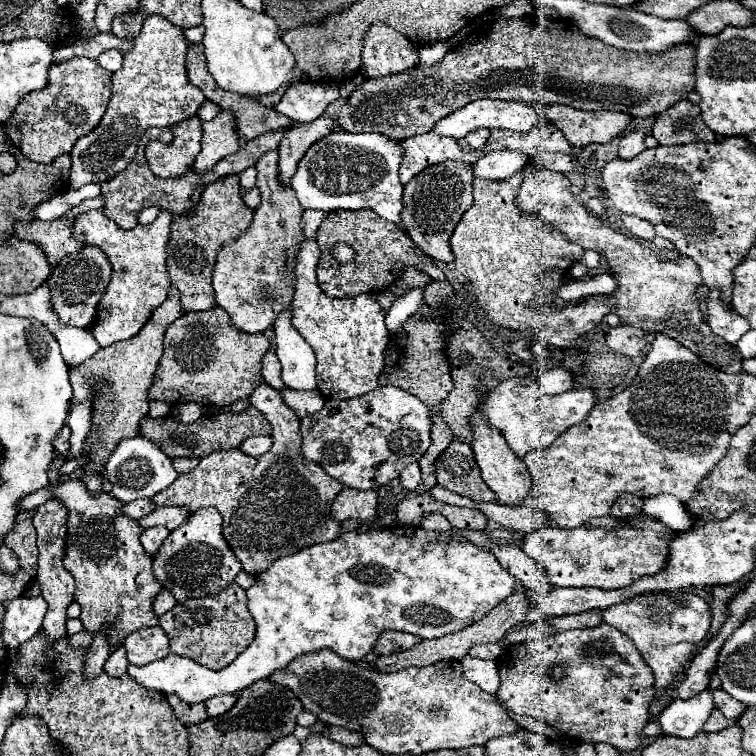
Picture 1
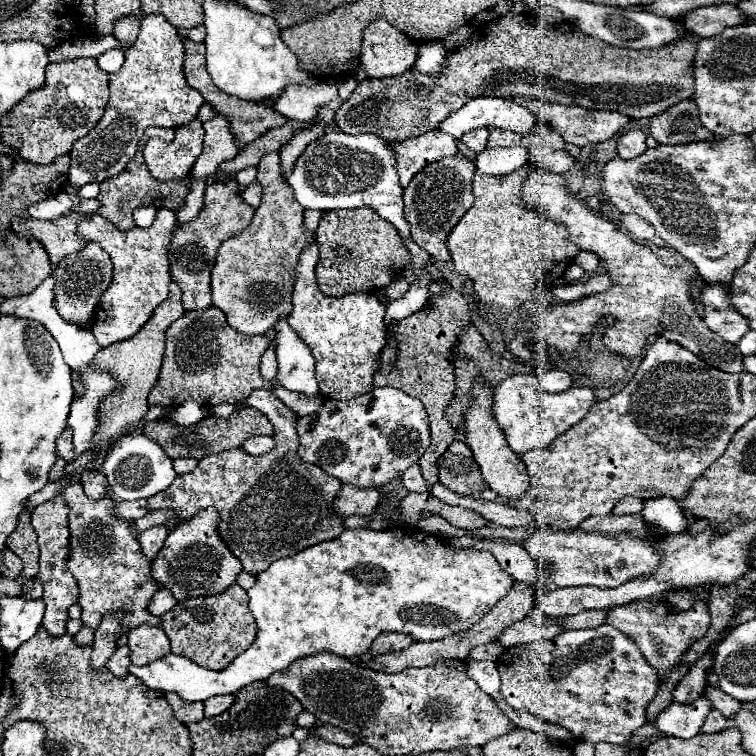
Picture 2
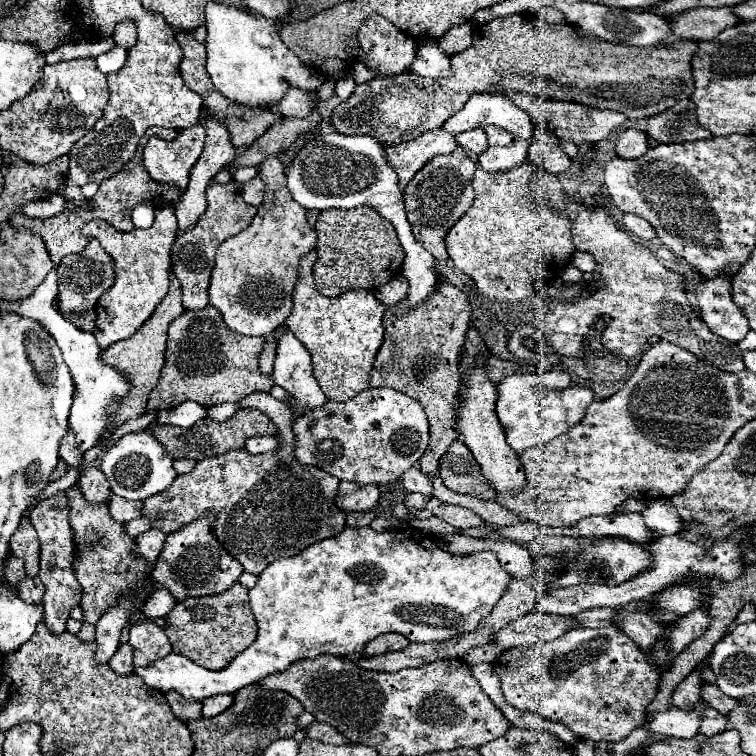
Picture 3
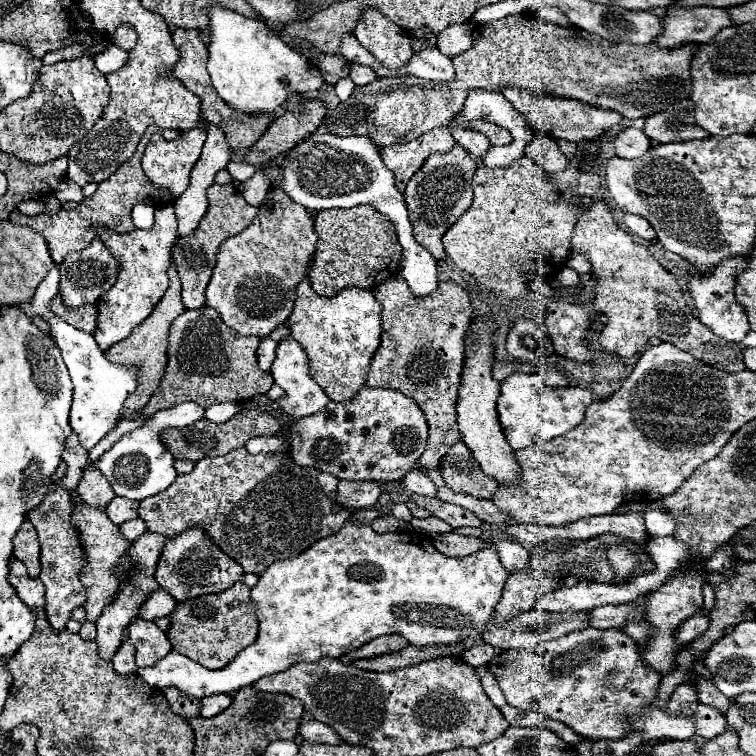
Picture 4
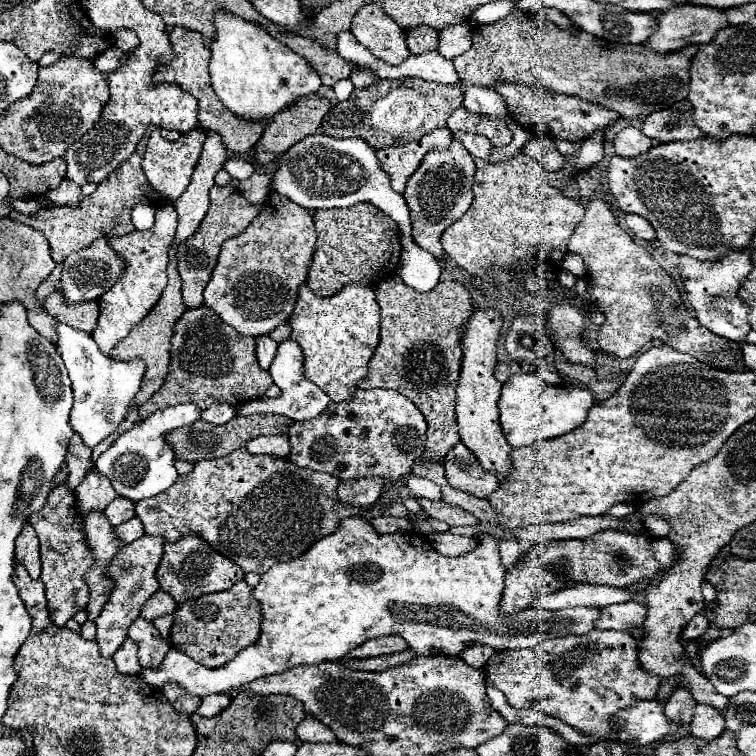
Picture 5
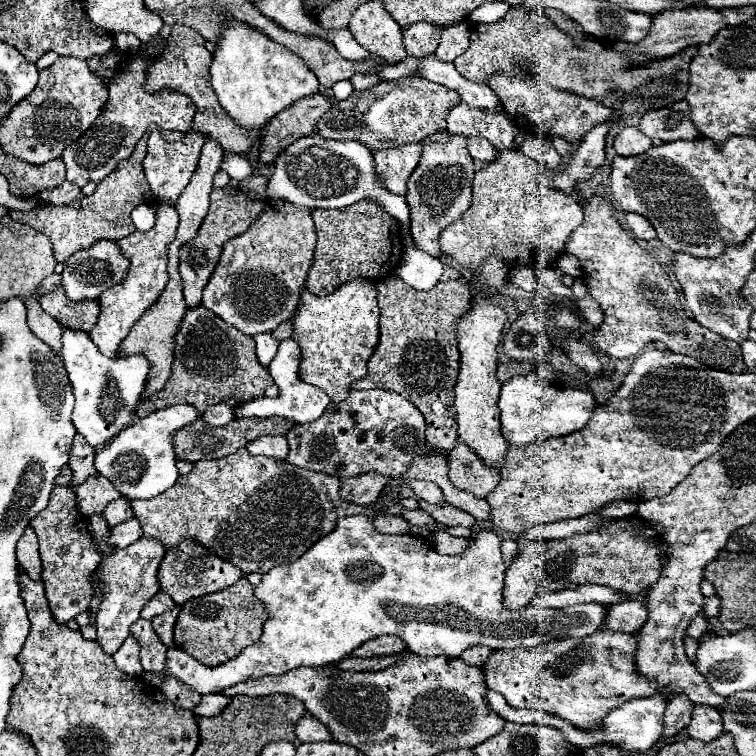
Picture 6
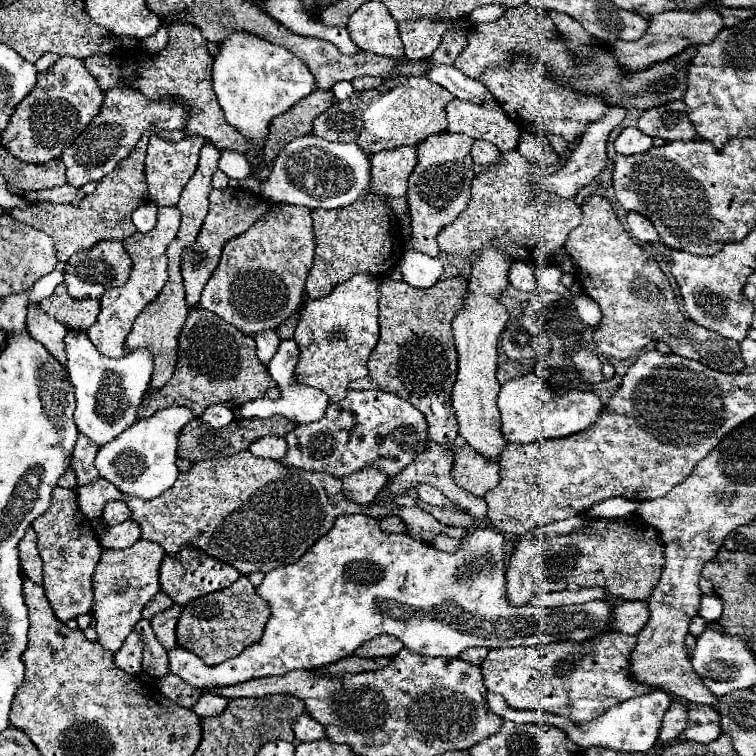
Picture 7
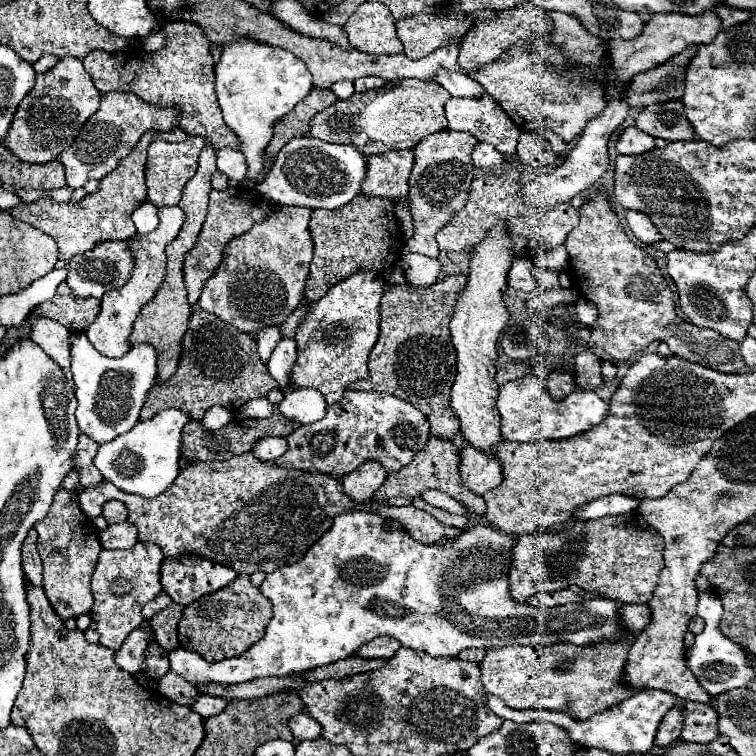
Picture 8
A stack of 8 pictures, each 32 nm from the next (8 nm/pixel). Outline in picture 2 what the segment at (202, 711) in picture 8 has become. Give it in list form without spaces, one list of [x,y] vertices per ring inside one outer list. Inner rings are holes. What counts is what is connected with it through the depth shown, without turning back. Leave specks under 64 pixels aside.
[[[226,694],[226,696],[212,696],[212,698],[204,700],[204,714],[206,714],[208,718],[218,716],[218,714],[226,712],[226,710],[234,704],[234,700],[236,700],[236,696],[234,696],[234,694]]]

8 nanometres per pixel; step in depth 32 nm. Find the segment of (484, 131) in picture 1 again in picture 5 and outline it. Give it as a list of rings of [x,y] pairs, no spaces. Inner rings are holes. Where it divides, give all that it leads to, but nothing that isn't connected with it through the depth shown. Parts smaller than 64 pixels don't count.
[[[454,132],[454,138],[460,140],[464,144],[464,148],[474,156],[474,158],[482,158],[486,160],[490,150],[492,150],[492,144],[486,136],[480,136],[480,134],[474,134],[474,132]]]

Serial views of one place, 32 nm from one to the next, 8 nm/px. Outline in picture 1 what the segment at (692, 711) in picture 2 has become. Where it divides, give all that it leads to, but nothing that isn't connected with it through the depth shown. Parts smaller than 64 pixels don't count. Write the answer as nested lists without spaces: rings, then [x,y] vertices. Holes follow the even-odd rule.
[[[704,690],[692,700],[672,700],[660,714],[660,726],[664,734],[692,738],[702,730],[712,710],[712,690]]]

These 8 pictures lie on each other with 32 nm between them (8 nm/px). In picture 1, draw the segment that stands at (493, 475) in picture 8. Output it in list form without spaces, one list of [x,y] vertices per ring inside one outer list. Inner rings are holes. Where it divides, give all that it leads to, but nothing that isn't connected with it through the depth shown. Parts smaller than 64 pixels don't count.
[[[454,440],[436,458],[436,478],[442,488],[448,488],[460,496],[468,496],[476,502],[496,500],[480,476],[472,446],[460,440]]]

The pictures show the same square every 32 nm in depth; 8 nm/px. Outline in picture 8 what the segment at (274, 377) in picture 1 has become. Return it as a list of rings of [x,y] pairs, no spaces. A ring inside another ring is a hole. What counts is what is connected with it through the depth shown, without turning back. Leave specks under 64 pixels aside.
[[[262,328],[256,332],[256,342],[258,342],[258,356],[260,360],[266,364],[268,356],[272,354],[272,348],[276,348],[276,344],[282,340],[280,336],[280,328]]]

